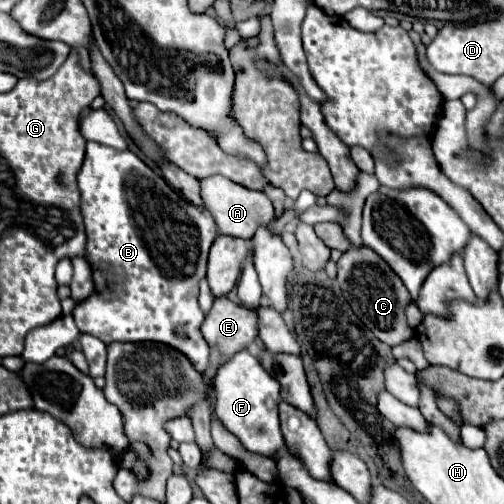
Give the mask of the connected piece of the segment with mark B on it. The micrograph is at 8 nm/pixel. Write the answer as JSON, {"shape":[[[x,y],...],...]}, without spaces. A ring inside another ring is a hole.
{"shape":[[[89,141],[87,143],[87,155],[85,155],[83,167],[77,175],[77,181],[79,181],[79,189],[81,189],[81,213],[83,213],[85,231],[87,231],[87,261],[89,261],[93,271],[111,271],[109,277],[105,277],[105,279],[95,275],[95,291],[81,305],[77,305],[73,309],[73,319],[79,327],[79,331],[93,335],[107,345],[115,343],[115,341],[159,341],[159,343],[167,343],[173,349],[179,349],[181,353],[185,353],[191,359],[191,363],[195,365],[195,369],[207,371],[211,365],[211,361],[209,361],[211,347],[205,341],[205,337],[201,335],[201,323],[205,319],[205,313],[201,311],[197,297],[199,297],[199,281],[205,277],[205,271],[207,271],[209,247],[219,233],[219,229],[215,229],[215,221],[211,221],[207,211],[203,211],[203,209],[195,207],[193,203],[189,203],[187,199],[183,199],[175,189],[171,189],[171,185],[161,175],[157,175],[141,157],[137,157],[131,151],[117,151],[117,149],[99,145],[95,141]],[[175,329],[183,329],[183,335],[177,335]]]}

